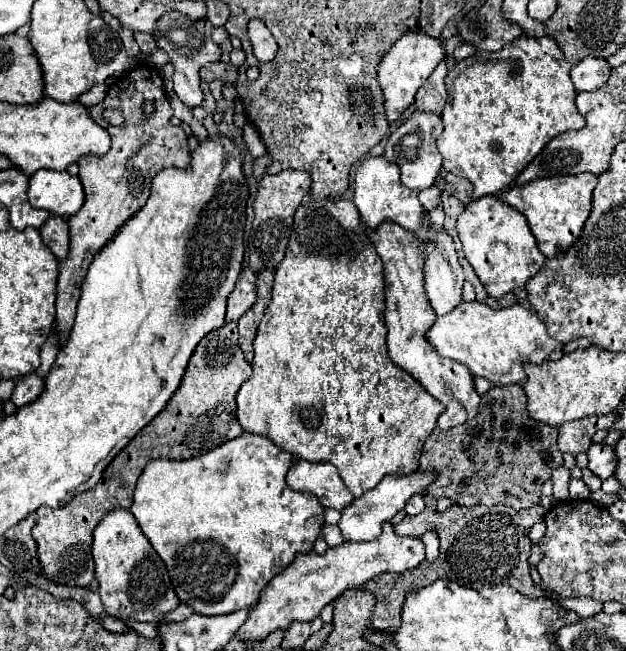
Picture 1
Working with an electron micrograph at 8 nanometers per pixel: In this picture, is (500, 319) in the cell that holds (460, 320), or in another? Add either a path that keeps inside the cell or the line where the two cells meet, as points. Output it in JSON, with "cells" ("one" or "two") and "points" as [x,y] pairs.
{"cells":"one","points":[[477,329]]}

